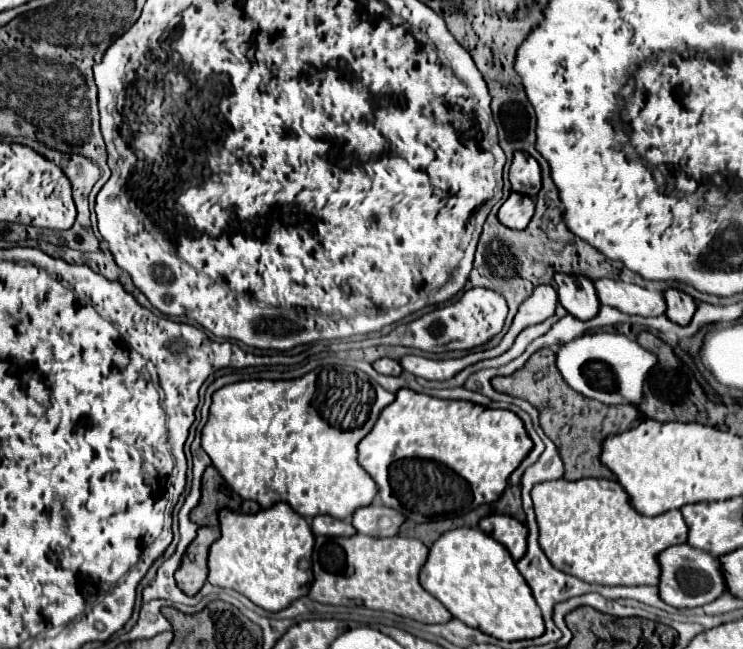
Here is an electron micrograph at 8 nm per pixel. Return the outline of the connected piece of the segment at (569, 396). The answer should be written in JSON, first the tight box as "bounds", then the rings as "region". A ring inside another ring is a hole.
{"bounds":[493,349,641,481],"region":[[[541,349],[541,351],[533,353],[531,359],[525,363],[525,367],[515,371],[509,377],[495,377],[493,387],[499,393],[507,393],[507,395],[525,399],[533,407],[539,409],[541,427],[543,427],[545,435],[549,439],[553,439],[553,443],[557,443],[557,447],[561,451],[561,459],[565,463],[565,479],[569,479],[569,481],[577,481],[583,477],[617,479],[615,473],[601,463],[601,459],[599,459],[601,447],[603,447],[605,437],[609,437],[613,433],[623,433],[623,431],[631,429],[631,425],[637,423],[637,419],[641,417],[637,407],[633,407],[633,405],[613,407],[613,405],[597,403],[593,399],[585,399],[583,395],[577,395],[577,391],[573,391],[561,379],[561,373],[557,371],[557,365],[555,365],[553,349]],[[561,433],[565,433],[569,437],[567,447],[561,443]]]}

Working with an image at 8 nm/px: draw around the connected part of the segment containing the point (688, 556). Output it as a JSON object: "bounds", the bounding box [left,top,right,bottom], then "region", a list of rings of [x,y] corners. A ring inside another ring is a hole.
{"bounds":[659,545,727,609],"region":[[[675,545],[661,553],[659,565],[661,565],[659,595],[665,603],[669,603],[673,607],[679,607],[679,609],[691,607],[693,609],[699,605],[707,605],[727,591],[719,559],[711,557],[705,551],[693,549],[689,545]]]}

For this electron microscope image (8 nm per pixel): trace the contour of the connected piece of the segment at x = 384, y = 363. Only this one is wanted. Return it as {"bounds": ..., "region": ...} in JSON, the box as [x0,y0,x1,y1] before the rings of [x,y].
{"bounds":[373,357,403,375],"region":[[[387,357],[375,361],[373,367],[375,367],[379,373],[383,373],[383,375],[401,375],[401,371],[403,371],[401,365],[399,365],[399,361],[395,361],[395,359],[387,359]]]}

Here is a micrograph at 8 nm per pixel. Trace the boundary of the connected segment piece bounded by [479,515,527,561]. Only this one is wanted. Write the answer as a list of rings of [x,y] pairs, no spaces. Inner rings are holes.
[[[491,515],[481,519],[479,527],[499,541],[515,561],[519,561],[527,551],[527,527],[509,515]]]

